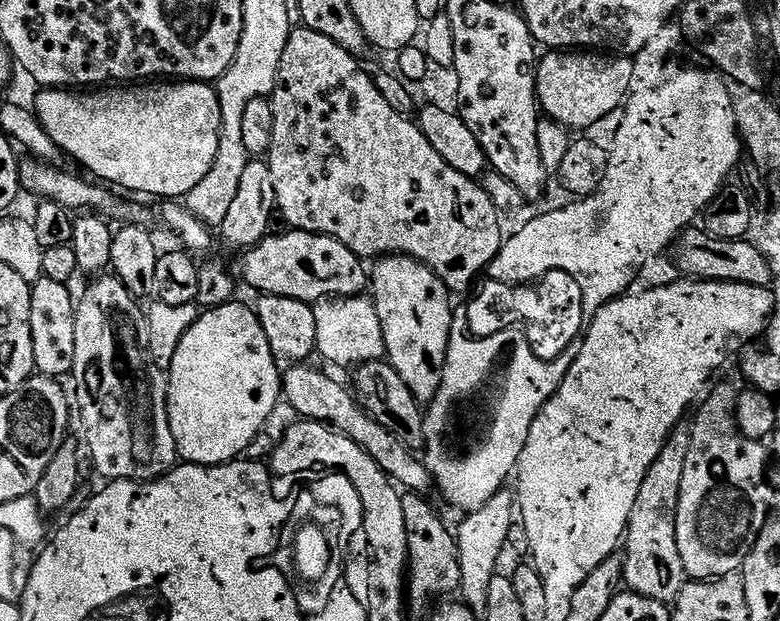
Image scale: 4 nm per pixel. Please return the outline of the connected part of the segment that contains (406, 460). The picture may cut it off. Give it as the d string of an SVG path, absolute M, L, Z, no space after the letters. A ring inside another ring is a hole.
M288 366L282 372L282 396L286 404L288 400L289 406L297 412L295 415L305 420L316 420L319 424L327 424L335 432L343 434L349 445L357 444L374 463L381 464L385 474L390 479L397 480L401 489L411 490L416 494L428 494L428 491L431 493L434 488L432 475L425 467L423 459L417 453L415 456L401 437L374 422L347 387L344 389L334 377L308 367L312 366Z

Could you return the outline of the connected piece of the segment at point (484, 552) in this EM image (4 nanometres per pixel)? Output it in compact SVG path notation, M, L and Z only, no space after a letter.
M500 491L491 497L486 503L482 505L479 509L474 512L465 515L461 520L463 520L458 528L456 529L456 557L459 560L459 574L460 582L458 585L459 592L461 591L463 596L468 598L476 604L483 603L484 596L488 590L488 584L495 575L496 560L500 556L500 550L504 546L506 536L510 532L510 520L513 516L514 518L514 502L512 502L509 496L506 494L507 491Z

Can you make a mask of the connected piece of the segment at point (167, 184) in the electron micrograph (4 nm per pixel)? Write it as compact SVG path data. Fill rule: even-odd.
M144 82L139 86L112 86L107 90L45 87L36 96L34 111L46 134L75 163L77 160L82 167L89 168L97 181L128 192L145 192L148 196L184 198L210 174L220 145L220 98L208 82Z

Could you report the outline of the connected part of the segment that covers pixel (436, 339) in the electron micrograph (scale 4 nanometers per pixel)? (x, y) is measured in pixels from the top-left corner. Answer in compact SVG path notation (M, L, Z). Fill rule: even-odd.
M381 256L370 268L370 299L376 305L378 322L382 324L387 363L400 375L417 402L430 402L440 385L440 369L447 354L448 332L454 319L454 309L448 305L450 293L428 265L419 264L411 256Z

